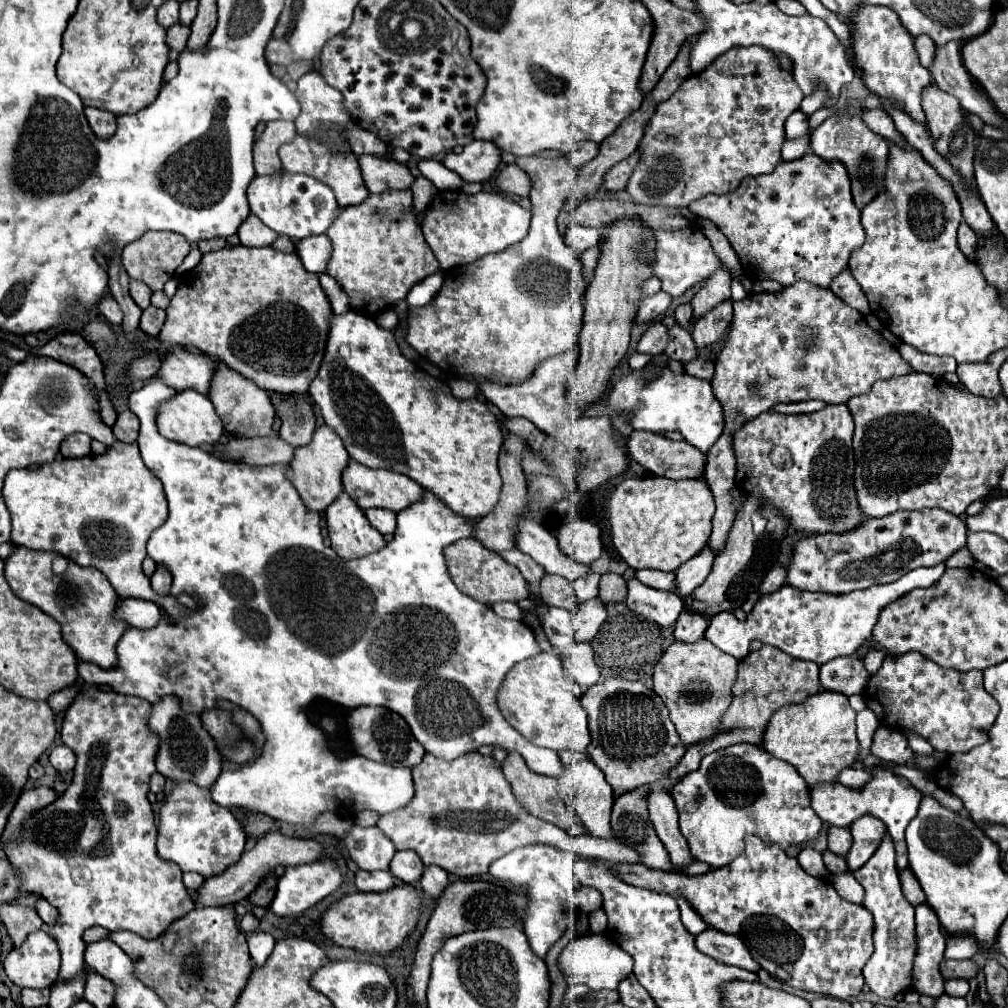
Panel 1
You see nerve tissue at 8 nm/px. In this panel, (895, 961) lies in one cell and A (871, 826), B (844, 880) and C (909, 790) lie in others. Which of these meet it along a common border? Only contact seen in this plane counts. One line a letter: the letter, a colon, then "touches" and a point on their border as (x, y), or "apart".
A: touches (871, 855)
B: touches (860, 885)
C: touches (894, 851)

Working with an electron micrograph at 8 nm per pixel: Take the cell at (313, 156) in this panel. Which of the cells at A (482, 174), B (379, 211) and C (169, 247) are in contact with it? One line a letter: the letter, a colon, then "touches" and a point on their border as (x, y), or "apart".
A: apart
B: touches (355, 203)
C: apart

